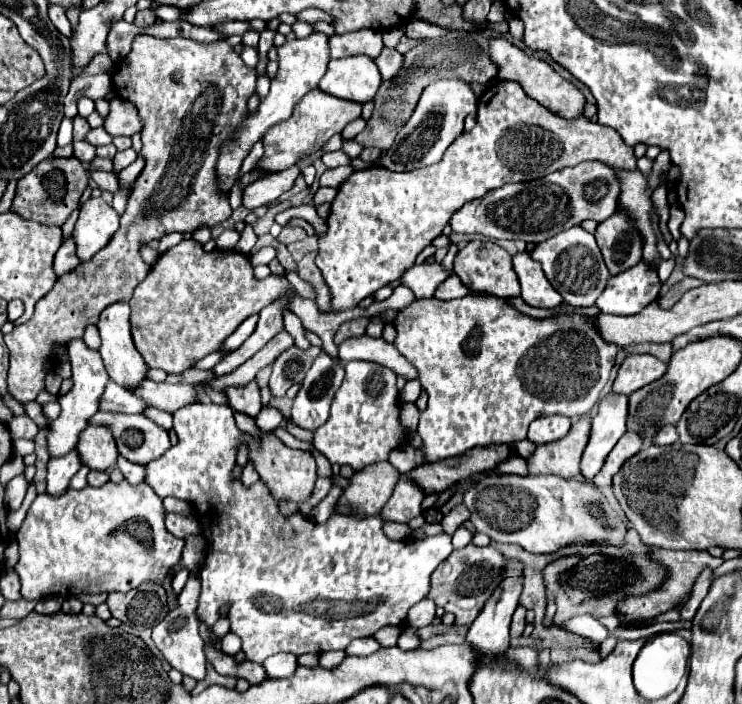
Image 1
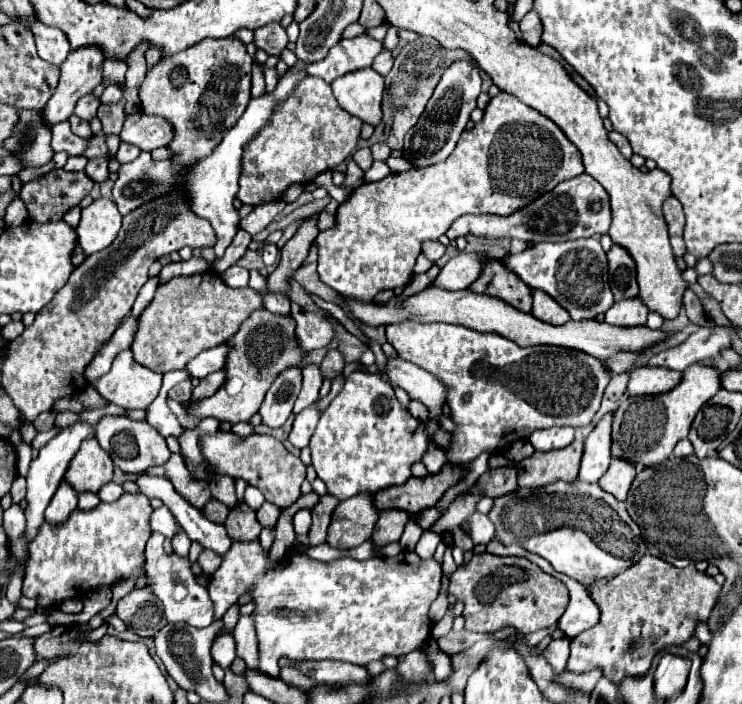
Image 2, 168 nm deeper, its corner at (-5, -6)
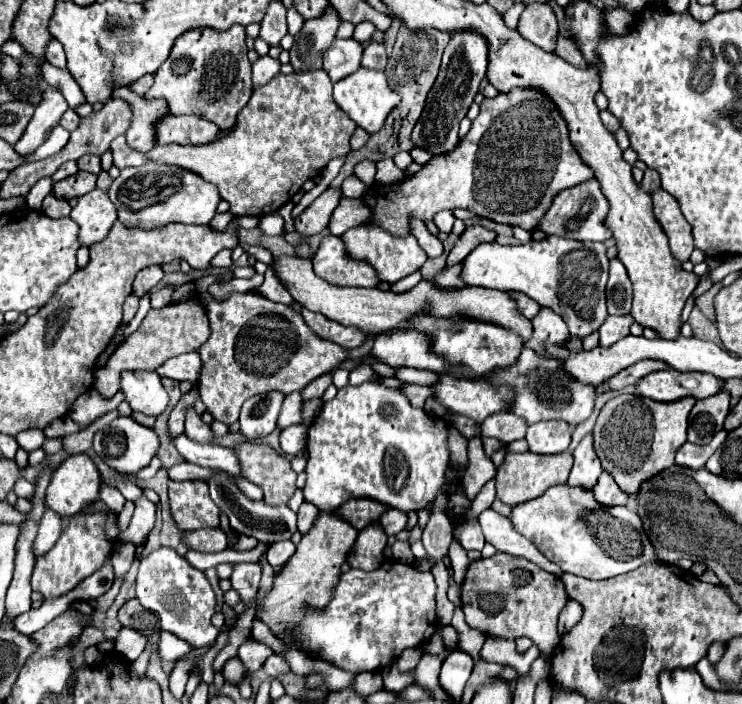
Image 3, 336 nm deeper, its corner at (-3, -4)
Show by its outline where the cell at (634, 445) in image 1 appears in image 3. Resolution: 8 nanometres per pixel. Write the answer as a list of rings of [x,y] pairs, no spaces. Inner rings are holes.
[[[604,471],[594,487],[594,497],[600,501],[600,505],[626,505],[628,495],[616,485],[612,473]]]

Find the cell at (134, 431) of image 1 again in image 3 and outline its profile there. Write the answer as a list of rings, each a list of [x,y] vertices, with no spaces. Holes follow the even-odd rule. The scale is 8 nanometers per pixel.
[[[116,417],[106,429],[96,431],[94,435],[94,451],[96,455],[106,461],[112,469],[116,469],[118,473],[138,473],[140,469],[144,469],[156,455],[160,449],[160,439],[154,433],[154,429],[144,427],[140,423],[136,423],[132,417]]]

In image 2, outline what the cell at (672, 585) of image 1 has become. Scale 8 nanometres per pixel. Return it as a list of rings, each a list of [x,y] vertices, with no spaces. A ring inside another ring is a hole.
[[[644,555],[640,559],[640,563],[618,573],[616,577],[612,577],[604,583],[586,585],[588,595],[600,609],[600,621],[592,629],[580,633],[578,637],[574,637],[570,641],[570,659],[568,659],[566,669],[572,673],[586,673],[590,669],[600,669],[602,675],[606,675],[616,685],[626,675],[636,675],[636,677],[646,675],[650,671],[652,659],[658,651],[662,651],[670,645],[684,645],[690,637],[694,637],[696,625],[708,621],[708,617],[716,605],[720,589],[722,587],[712,577],[698,571],[694,565],[678,569],[654,555]]]

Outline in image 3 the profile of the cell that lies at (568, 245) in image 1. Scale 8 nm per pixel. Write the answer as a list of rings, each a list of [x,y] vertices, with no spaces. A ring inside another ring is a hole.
[[[550,235],[542,241],[530,241],[526,245],[498,245],[498,243],[482,243],[478,245],[464,261],[462,261],[462,271],[460,279],[466,285],[478,285],[478,287],[490,287],[490,289],[500,289],[500,291],[522,291],[528,297],[532,297],[536,303],[542,307],[550,307],[560,317],[564,317],[570,335],[586,337],[592,331],[596,331],[604,319],[606,319],[606,281],[608,281],[608,257],[606,257],[606,247],[602,243],[592,243],[592,241],[574,241],[574,239],[564,239]]]

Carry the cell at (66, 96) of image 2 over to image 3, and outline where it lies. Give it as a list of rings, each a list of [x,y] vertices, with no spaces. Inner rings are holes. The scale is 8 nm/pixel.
[[[46,85],[44,93],[42,93],[42,101],[40,101],[40,105],[36,105],[36,111],[34,111],[28,127],[26,127],[24,135],[20,137],[20,141],[14,145],[14,149],[20,155],[28,155],[36,147],[40,147],[48,139],[50,131],[58,125],[58,121],[66,109],[68,109],[68,103],[66,103],[60,87]]]

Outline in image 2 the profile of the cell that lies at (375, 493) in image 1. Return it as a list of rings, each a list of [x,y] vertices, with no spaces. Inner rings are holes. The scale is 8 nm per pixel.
[[[354,495],[340,501],[332,513],[326,543],[340,551],[352,549],[370,539],[376,521],[378,511],[374,509],[372,495]]]

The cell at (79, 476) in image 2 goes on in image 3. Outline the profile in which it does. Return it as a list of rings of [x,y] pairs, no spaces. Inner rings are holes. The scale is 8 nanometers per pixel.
[[[86,453],[66,457],[52,477],[52,485],[46,493],[46,507],[56,509],[62,517],[80,513],[84,505],[98,499],[100,471]]]

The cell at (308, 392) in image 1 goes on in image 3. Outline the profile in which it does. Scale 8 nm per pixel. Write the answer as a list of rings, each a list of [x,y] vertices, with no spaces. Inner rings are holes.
[[[292,425],[292,427],[286,427],[282,433],[280,433],[280,447],[286,455],[296,455],[300,451],[306,449],[306,433],[308,427],[306,425]]]

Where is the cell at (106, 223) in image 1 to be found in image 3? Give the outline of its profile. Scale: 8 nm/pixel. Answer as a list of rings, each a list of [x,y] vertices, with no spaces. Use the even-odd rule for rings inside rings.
[[[94,189],[78,199],[78,205],[72,209],[70,217],[78,223],[78,241],[86,247],[104,241],[108,237],[114,221],[116,221],[116,207],[108,199],[108,195],[100,189]]]

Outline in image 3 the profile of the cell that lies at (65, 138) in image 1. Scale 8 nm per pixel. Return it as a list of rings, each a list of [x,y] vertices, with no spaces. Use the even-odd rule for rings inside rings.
[[[45,177],[39,180],[26,196],[26,203],[29,209],[40,210],[43,199],[52,191],[52,177]]]

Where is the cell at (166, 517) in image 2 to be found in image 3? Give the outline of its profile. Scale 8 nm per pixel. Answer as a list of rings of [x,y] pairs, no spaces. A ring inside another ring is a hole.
[[[142,497],[136,501],[136,511],[128,529],[120,531],[118,539],[128,541],[134,547],[140,547],[142,541],[148,537],[148,533],[154,529],[154,523],[156,523],[156,505],[146,497]]]

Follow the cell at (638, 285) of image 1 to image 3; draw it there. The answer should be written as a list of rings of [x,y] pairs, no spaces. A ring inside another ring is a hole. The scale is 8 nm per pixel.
[[[608,315],[604,325],[598,329],[600,331],[600,345],[610,347],[618,339],[630,335],[630,325],[634,323],[632,315]]]

